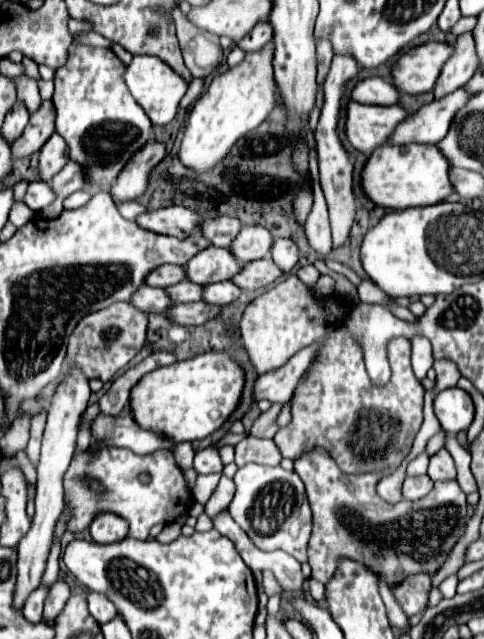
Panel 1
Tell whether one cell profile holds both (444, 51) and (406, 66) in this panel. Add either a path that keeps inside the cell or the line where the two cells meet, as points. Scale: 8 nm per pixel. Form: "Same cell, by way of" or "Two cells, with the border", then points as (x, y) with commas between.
Same cell, by way of (419, 59)

